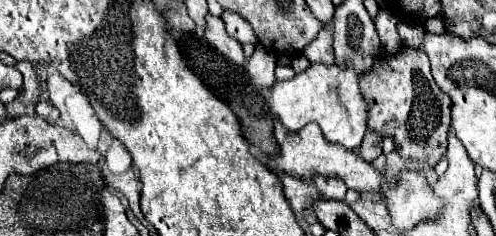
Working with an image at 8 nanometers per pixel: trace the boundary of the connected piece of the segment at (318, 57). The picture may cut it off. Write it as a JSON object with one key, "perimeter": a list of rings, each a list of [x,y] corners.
{"perimeter":[[[322,29],[318,37],[302,51],[302,55],[310,63],[322,63],[322,65],[332,65],[334,63],[334,53],[332,53],[332,31]]]}

